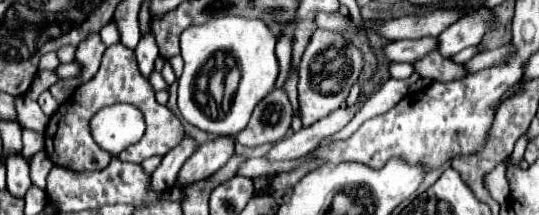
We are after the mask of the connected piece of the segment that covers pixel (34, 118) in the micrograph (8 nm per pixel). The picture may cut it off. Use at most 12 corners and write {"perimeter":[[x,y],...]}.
{"perimeter":[[28,96],[16,98],[24,128],[44,132],[48,116]]}

